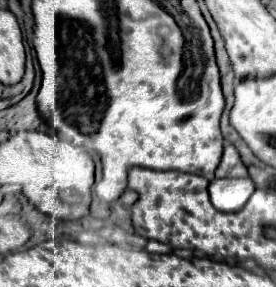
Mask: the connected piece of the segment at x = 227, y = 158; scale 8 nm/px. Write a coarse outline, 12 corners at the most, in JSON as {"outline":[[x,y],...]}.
{"outline":[[224,144],[216,178],[246,178],[248,170],[234,146]]}

